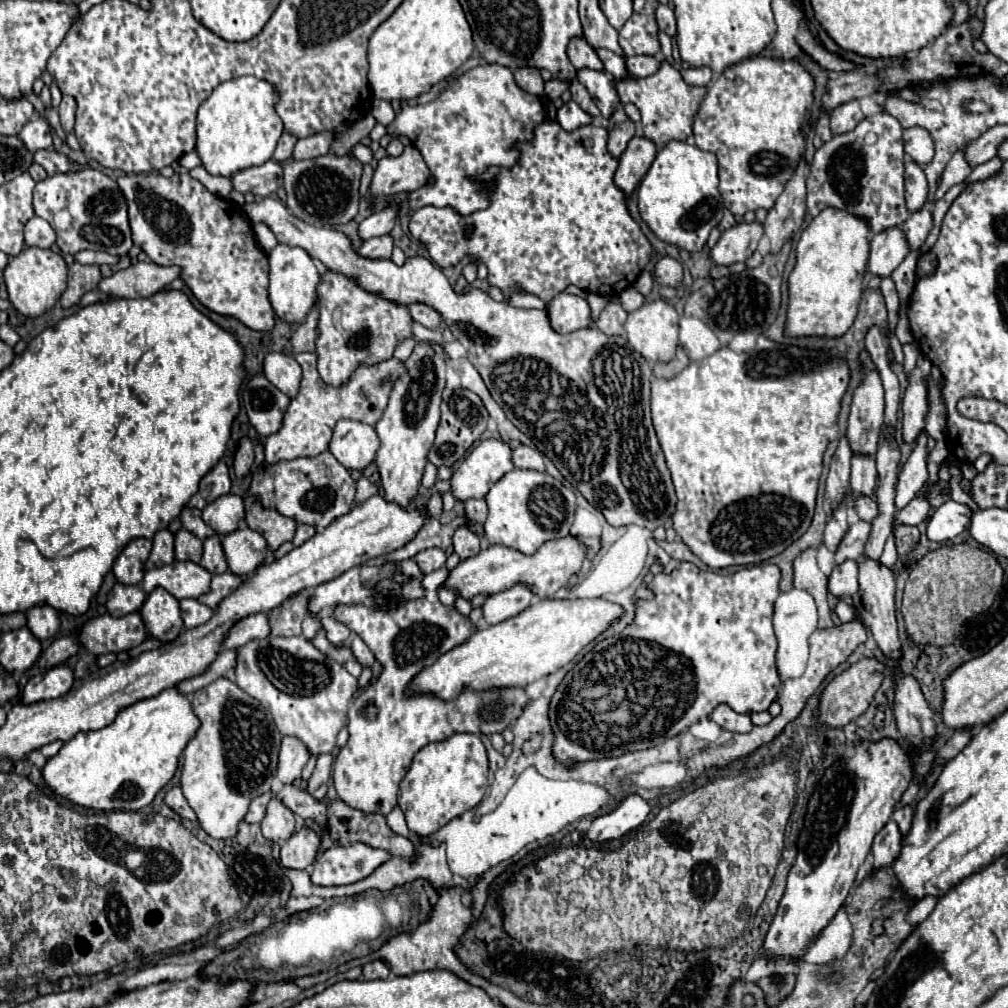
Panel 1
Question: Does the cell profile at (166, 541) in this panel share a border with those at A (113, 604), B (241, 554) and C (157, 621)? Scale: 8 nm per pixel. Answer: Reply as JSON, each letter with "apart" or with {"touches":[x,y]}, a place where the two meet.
{"A":"apart","B":"apart","C":"apart"}

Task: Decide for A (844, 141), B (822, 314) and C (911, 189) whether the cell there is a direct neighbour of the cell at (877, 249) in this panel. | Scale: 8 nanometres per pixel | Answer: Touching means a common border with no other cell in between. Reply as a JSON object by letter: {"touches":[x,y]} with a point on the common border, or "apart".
{"A":{"touches":[885,229]},"B":{"touches":[868,254]},"C":"apart"}

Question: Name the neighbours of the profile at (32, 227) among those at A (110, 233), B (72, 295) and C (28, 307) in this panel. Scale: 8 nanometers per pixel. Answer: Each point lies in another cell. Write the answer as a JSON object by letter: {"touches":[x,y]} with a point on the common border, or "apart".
{"A":{"touches":[50,225]},"B":"apart","C":{"touches":[38,246]}}

